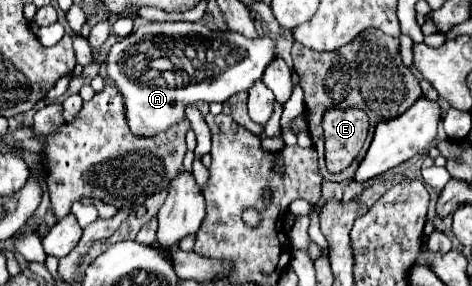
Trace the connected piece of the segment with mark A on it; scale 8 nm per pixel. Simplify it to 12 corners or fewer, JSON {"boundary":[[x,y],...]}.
{"boundary":[[143,23],[103,65],[137,137],[247,91],[267,37]]}

